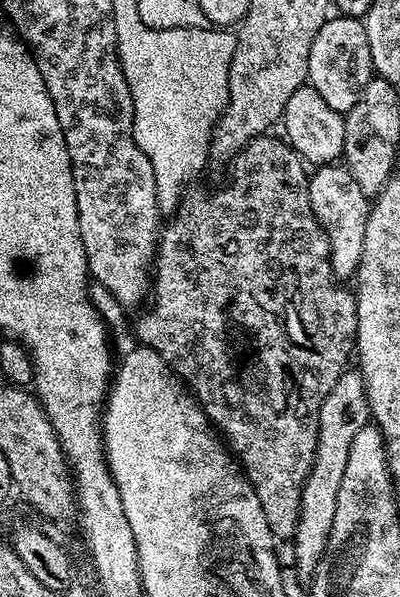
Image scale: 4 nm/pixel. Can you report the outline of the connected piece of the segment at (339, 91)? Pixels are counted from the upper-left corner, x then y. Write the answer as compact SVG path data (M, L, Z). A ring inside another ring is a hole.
M330 16L329 20L323 23L323 27L319 27L319 35L315 35L315 39L311 43L311 55L307 59L307 71L309 72L308 84L313 85L315 91L319 91L319 96L335 112L342 115L349 113L351 107L355 107L355 103L359 103L367 83L375 75L371 63L371 46L367 44L364 20L359 17Z

